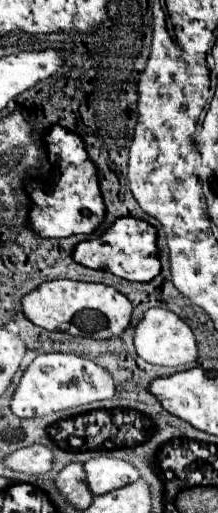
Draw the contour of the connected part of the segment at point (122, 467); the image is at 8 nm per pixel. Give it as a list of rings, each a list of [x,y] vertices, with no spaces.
[[[107,456],[93,458],[93,460],[85,462],[83,468],[87,474],[87,478],[85,478],[87,488],[91,490],[93,496],[107,494],[107,492],[121,488],[125,484],[131,484],[139,478],[139,472],[135,466],[131,466],[129,462],[117,460],[117,458],[107,458]]]

